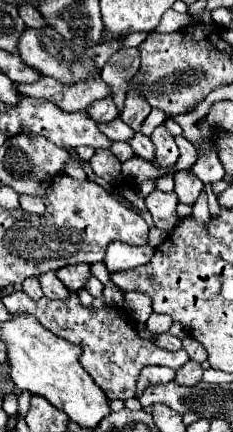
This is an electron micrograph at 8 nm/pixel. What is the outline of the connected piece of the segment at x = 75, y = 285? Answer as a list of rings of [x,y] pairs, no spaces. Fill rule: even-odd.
[[[78,263],[78,265],[70,265],[70,267],[62,267],[56,271],[58,279],[70,289],[70,291],[78,291],[86,285],[86,281],[92,277],[90,275],[90,265],[86,263]]]

